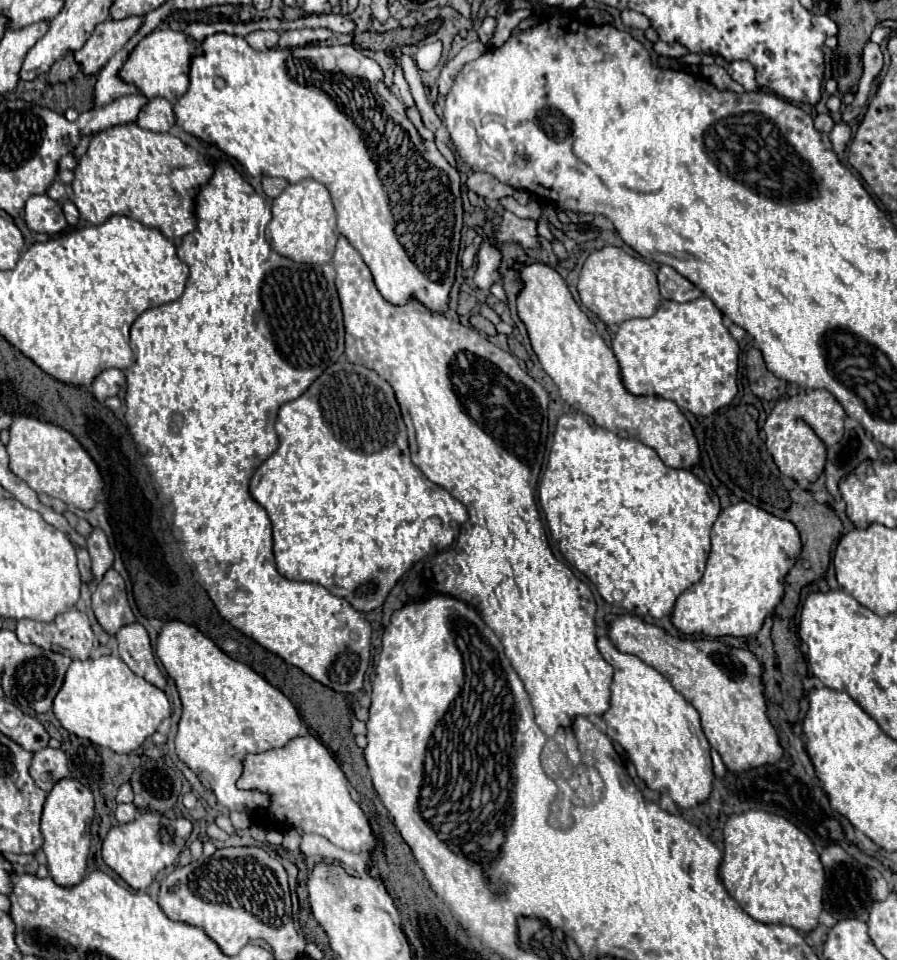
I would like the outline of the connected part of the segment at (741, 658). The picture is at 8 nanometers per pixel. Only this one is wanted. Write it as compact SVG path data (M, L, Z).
M606 616L606 622L610 624L608 636L620 652L634 654L644 664L656 668L674 686L674 690L680 692L698 710L700 722L710 746L720 752L730 772L744 772L746 768L774 764L774 760L780 760L782 748L780 748L776 730L772 728L766 716L766 704L764 704L762 680L760 680L762 668L760 668L760 662L748 650L728 648L720 640L678 640L668 636L662 628L644 624L640 618L634 618L634 616Z

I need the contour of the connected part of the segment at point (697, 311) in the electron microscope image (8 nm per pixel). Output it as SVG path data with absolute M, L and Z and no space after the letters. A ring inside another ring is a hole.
M700 296L692 302L670 302L662 300L656 314L650 318L632 318L620 324L612 350L618 358L622 380L628 392L636 396L662 396L676 402L682 410L688 410L696 416L710 416L722 406L728 406L736 396L736 374L738 374L738 344L730 336L728 328L722 322L722 312L706 296Z

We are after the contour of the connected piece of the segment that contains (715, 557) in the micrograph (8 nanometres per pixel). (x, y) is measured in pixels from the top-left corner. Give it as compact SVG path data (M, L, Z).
M748 502L720 512L712 526L712 550L704 578L686 588L672 612L672 624L686 636L752 636L784 594L784 578L800 554L800 536L792 522L780 520Z

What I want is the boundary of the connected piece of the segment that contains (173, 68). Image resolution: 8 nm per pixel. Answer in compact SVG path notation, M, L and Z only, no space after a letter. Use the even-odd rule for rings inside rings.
M154 30L144 36L138 46L130 52L128 60L120 68L118 76L134 84L146 98L162 96L168 102L176 102L188 88L188 72L190 72L190 58L198 54L198 44L190 44L184 32L174 30Z

